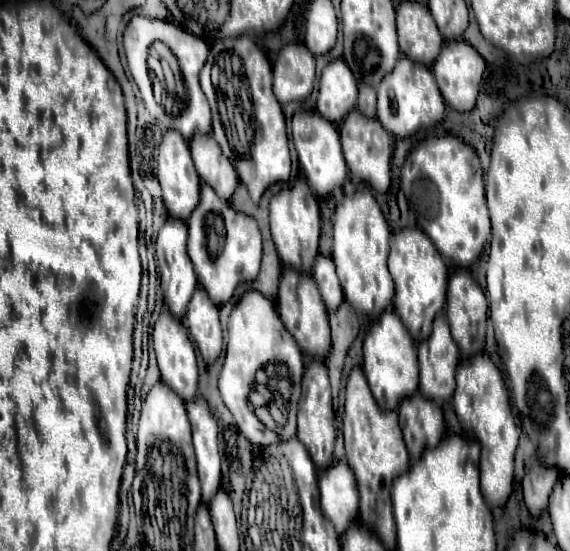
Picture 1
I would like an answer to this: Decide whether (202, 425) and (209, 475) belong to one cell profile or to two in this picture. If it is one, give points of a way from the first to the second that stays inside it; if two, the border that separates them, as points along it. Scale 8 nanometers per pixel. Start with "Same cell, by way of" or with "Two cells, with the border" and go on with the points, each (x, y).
Same cell, by way of (212, 449)

